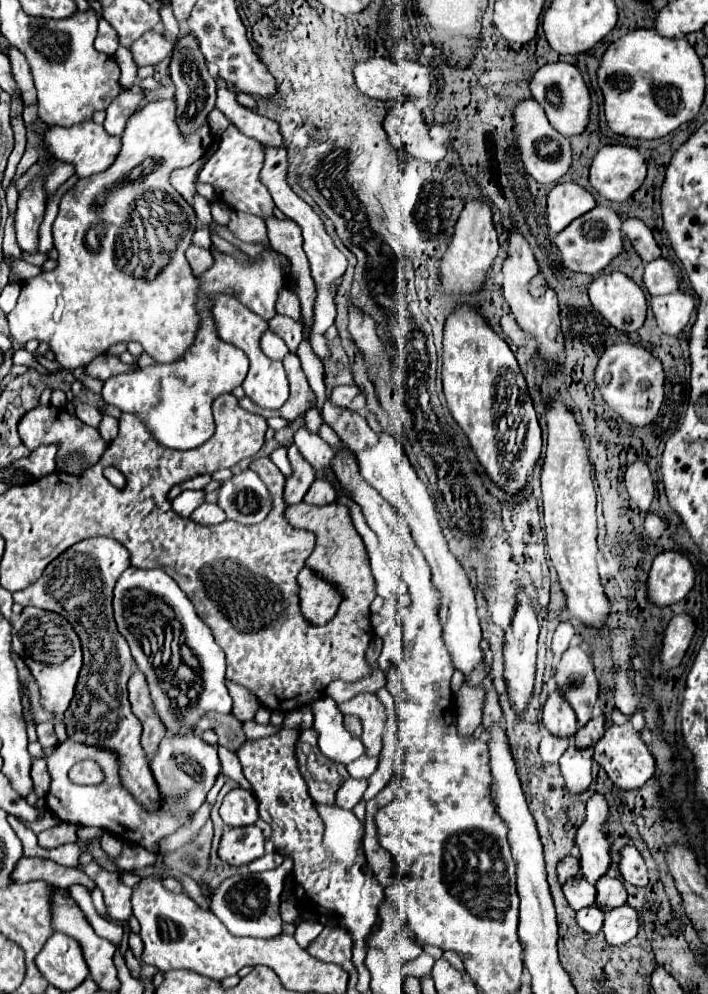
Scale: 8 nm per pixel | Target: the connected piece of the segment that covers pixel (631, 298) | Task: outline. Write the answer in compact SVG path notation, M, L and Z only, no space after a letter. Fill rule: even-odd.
M620 271L596 277L588 287L588 297L594 309L620 331L638 331L646 321L644 291Z

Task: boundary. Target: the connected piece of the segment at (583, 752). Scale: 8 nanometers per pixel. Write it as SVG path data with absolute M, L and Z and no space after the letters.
M568 747L566 753L560 757L560 769L566 779L566 789L570 795L580 795L590 787L592 783L590 767L592 767L592 749Z

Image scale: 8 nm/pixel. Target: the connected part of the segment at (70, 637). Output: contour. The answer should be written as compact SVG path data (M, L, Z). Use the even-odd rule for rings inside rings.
M26 607L22 615L12 623L12 649L24 657L26 665L36 677L42 693L42 705L48 711L62 715L74 697L74 685L82 667L82 645L72 625L58 613Z

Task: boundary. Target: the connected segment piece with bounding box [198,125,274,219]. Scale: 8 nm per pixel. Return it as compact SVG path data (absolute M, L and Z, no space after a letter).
M230 125L222 133L222 141L218 151L208 159L204 169L198 173L200 183L208 183L214 191L222 193L222 201L226 201L236 211L254 213L262 219L270 217L274 211L274 201L270 191L260 183L260 169L264 165L264 145L256 139L250 139L238 131L238 127Z

